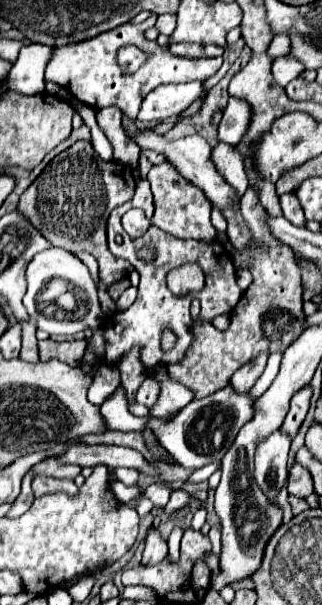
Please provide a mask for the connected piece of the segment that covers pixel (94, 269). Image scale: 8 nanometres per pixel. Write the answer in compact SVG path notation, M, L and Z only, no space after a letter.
M80 251L74 253L76 257L78 257L91 271L91 275L93 275L93 279L95 279L95 283L99 281L99 273L98 273L98 263L95 261L95 257L93 255Z

